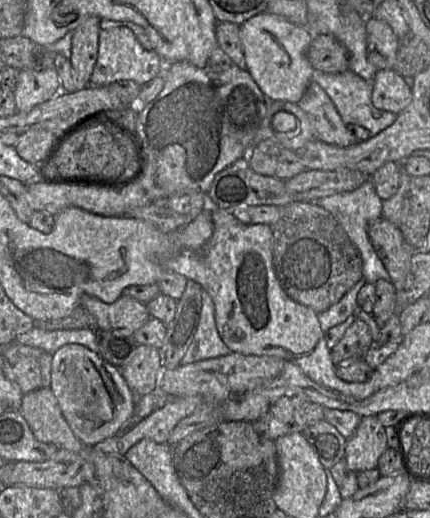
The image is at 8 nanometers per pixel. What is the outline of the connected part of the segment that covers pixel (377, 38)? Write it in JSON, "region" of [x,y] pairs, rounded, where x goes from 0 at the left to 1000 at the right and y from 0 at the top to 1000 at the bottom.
{"region":[[[860,33],[851,39],[856,118],[877,135],[909,131],[930,87],[930,75],[895,42]]]}

